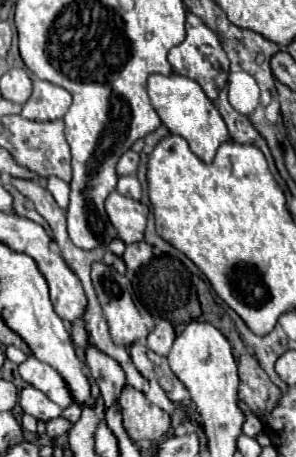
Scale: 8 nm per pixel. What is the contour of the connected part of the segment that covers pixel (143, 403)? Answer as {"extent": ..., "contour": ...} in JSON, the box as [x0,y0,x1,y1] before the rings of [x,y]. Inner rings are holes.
{"extent":[118,387,170,441],"contour":[[[124,387],[118,399],[124,429],[132,441],[148,439],[158,441],[170,429],[170,417],[160,407],[152,405],[144,393],[136,391],[134,387]]]}

